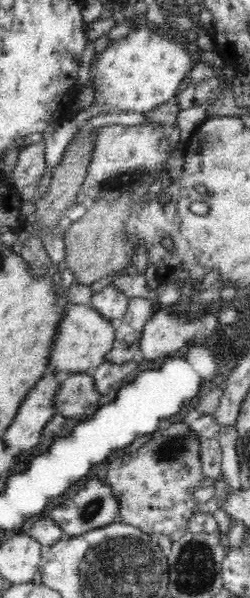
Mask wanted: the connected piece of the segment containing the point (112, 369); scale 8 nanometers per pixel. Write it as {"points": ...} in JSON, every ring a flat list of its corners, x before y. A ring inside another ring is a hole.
{"points":[[143,356,122,364,116,364,106,359,97,369,91,371,95,384,97,384,97,390,102,395,99,399,100,403,107,405,107,403,115,401,119,389,129,383,131,379,135,379,137,373,147,369,149,364,150,361,145,361]]}

